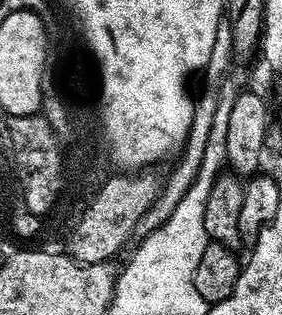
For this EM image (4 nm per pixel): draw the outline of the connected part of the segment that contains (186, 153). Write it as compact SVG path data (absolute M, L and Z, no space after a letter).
M227 46L227 58L215 58L215 50L209 54L209 60L201 72L201 79L203 78L203 88L201 96L198 95L195 101L194 116L190 124L190 132L187 133L187 139L184 142L184 147L178 157L179 161L171 174L164 181L164 184L160 187L160 192L156 198L154 204L152 204L145 216L138 221L138 228L136 233L141 236L146 236L157 228L160 228L162 223L166 221L168 216L172 214L172 210L176 208L180 200L183 200L183 196L187 193L187 190L191 188L191 184L196 179L198 170L201 166L201 160L203 160L203 154L205 154L205 147L209 139L209 132L211 131L211 125L213 123L213 117L215 110L217 109L218 92L222 89L227 78L230 76L230 72L233 67L233 61L235 58L234 50Z

